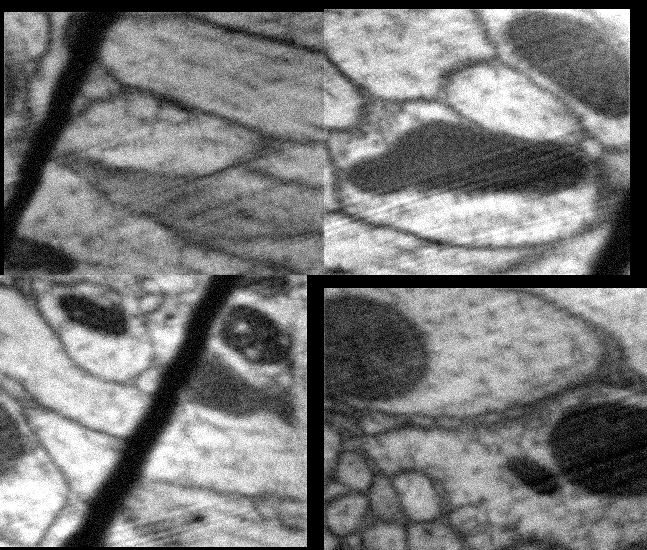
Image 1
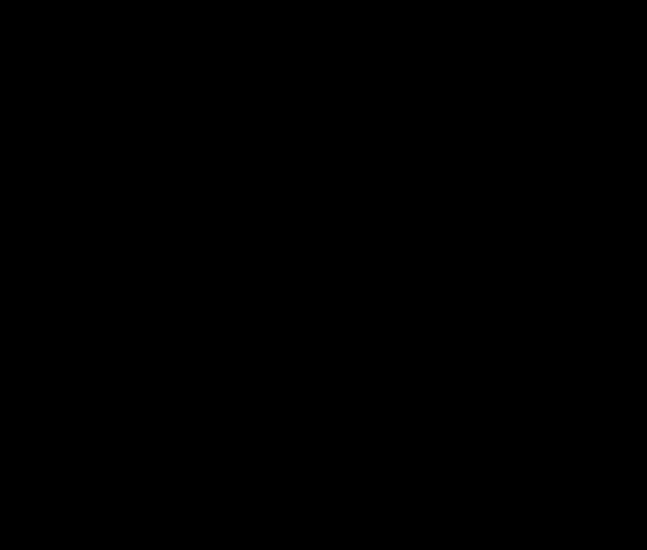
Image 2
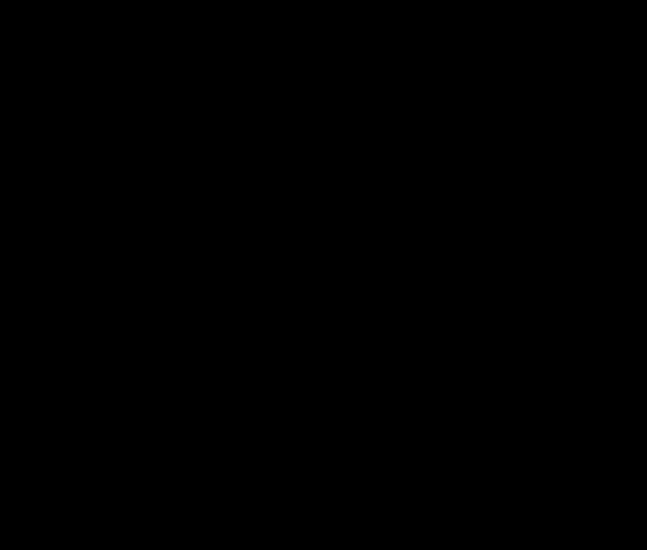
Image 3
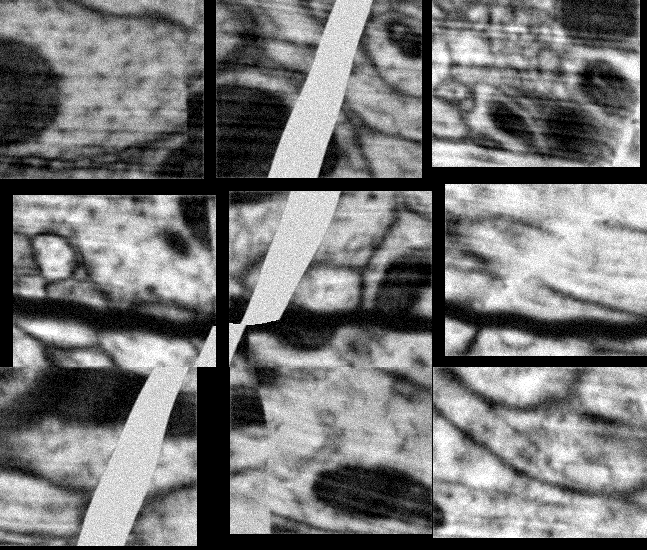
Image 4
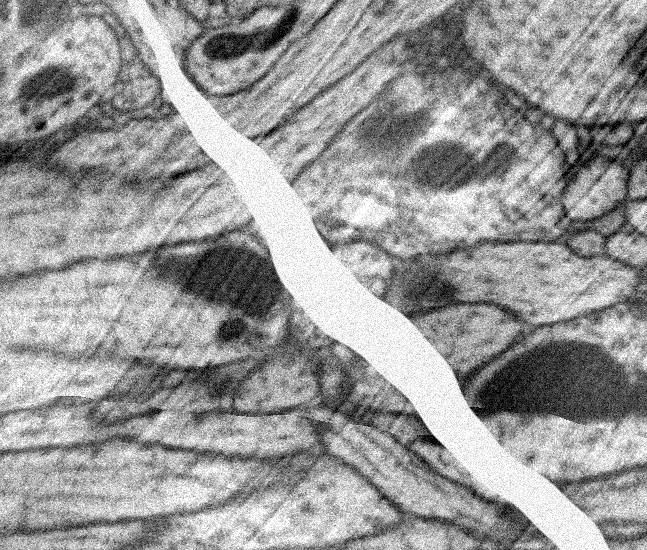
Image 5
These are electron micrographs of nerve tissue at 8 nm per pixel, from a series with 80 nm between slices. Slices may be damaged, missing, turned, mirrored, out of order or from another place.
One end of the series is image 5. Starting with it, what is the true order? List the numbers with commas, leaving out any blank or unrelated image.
5, 1, 4

